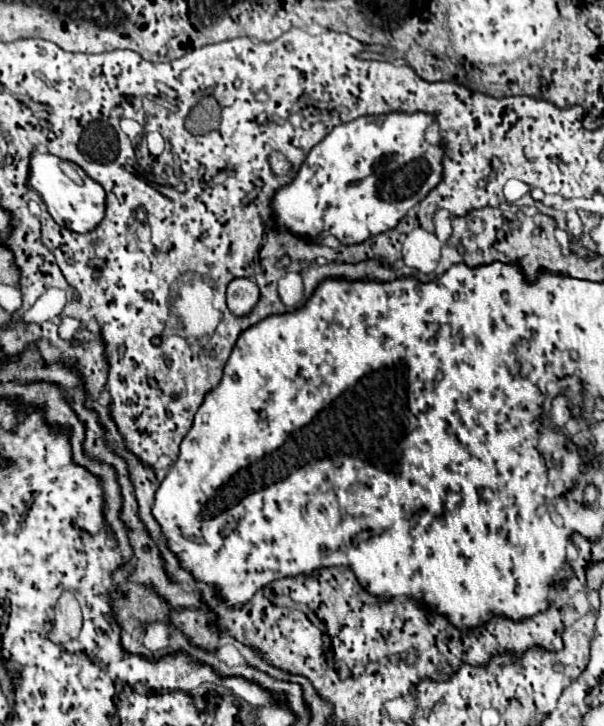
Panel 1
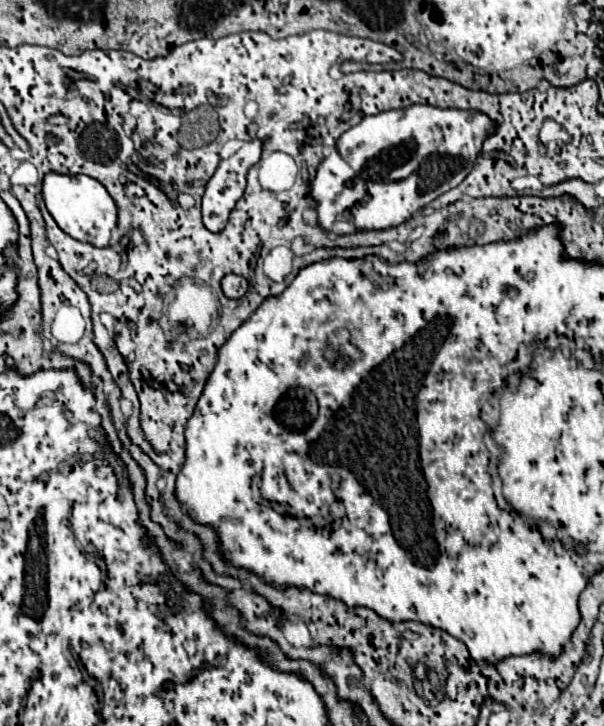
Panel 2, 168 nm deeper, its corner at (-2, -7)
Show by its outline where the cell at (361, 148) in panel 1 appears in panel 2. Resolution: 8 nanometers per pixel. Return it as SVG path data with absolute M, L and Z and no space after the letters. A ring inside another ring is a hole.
M412 104L408 108L400 108L400 110L388 110L388 112L380 112L380 114L374 114L374 116L366 116L360 124L352 126L348 132L344 132L340 138L338 138L338 144L344 146L344 156L342 152L338 150L332 150L324 160L322 164L318 166L318 172L316 172L316 178L312 180L312 198L316 198L318 202L318 224L328 230L328 232L334 232L334 234L352 234L356 230L382 230L382 228L392 228L392 226L398 226L402 222L406 222L414 212L418 212L420 208L424 208L426 204L430 204L432 200L436 200L438 196L442 196L444 192L456 188L468 174L470 170L474 168L476 164L476 154L480 154L482 150L482 142L496 132L496 124L494 120L490 120L484 112L470 112L470 110L458 110L458 108L434 108L434 106L424 106L424 104ZM392 170L414 170L410 176L406 178L398 178L398 180L390 180L388 178L388 172Z

